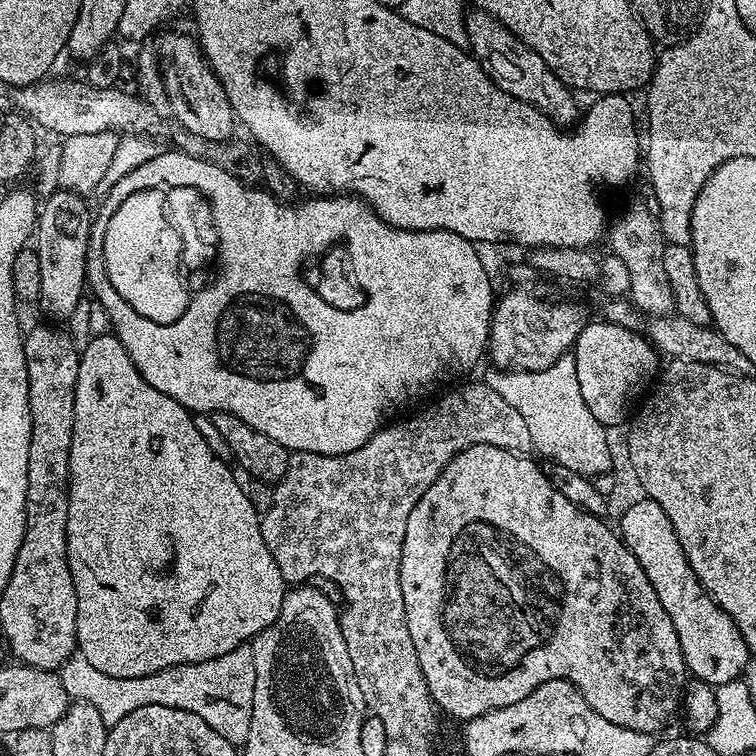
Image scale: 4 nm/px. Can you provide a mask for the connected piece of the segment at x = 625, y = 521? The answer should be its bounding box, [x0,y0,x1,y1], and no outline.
[618,499,748,686]

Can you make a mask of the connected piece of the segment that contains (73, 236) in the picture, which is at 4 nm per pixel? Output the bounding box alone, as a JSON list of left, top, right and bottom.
[34,190,94,322]

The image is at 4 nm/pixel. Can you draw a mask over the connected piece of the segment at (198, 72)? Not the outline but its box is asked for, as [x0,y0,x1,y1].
[158,32,238,142]

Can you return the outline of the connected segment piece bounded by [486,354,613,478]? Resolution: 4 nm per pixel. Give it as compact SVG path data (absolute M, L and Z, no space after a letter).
M575 355L558 358L554 366L533 372L492 370L486 376L490 390L502 394L530 429L532 447L541 452L545 461L567 466L578 474L589 478L611 473L612 448L608 445L605 425L590 414L590 406L582 399L582 389L578 387L578 366Z

